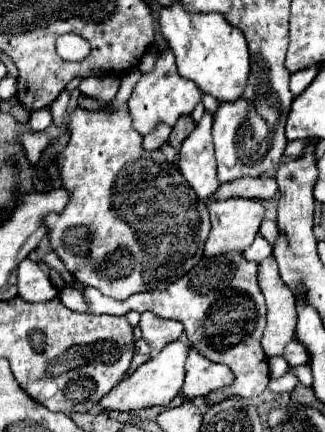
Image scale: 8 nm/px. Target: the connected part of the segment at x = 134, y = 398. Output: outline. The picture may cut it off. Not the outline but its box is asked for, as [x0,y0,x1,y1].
[100,341,188,411]

